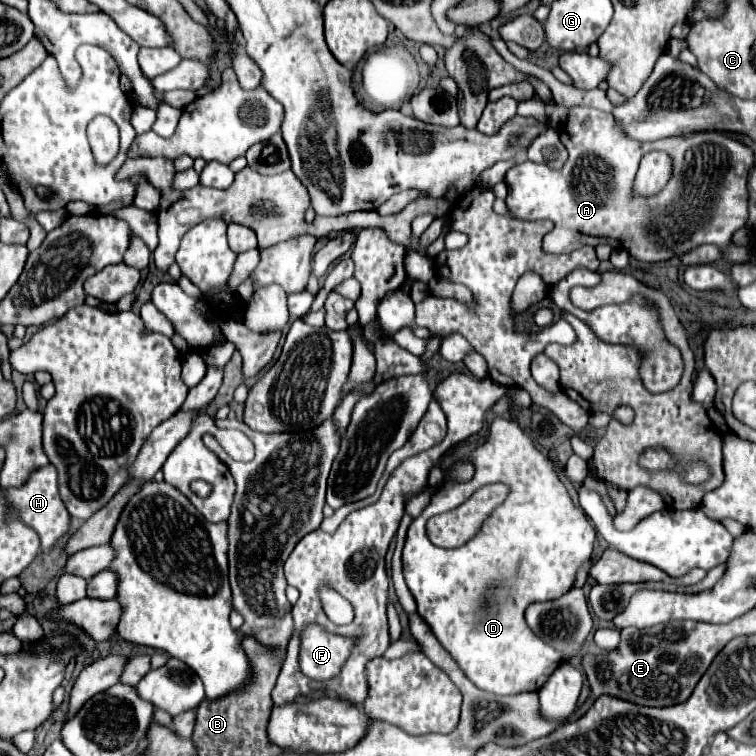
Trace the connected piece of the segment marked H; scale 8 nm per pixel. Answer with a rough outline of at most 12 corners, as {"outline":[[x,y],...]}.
{"outline":[[51,464],[25,486],[9,504],[39,534],[43,552],[69,528]]}

